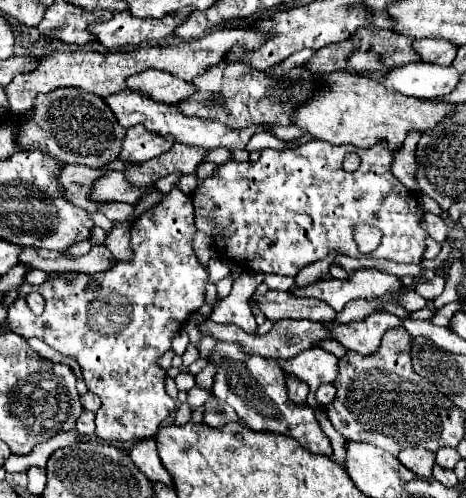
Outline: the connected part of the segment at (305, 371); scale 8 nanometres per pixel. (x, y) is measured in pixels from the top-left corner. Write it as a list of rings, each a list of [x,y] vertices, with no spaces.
[[[310,348],[290,360],[284,360],[280,368],[284,376],[292,376],[300,382],[306,382],[314,392],[320,384],[334,382],[338,374],[338,358],[334,354],[324,352],[322,348]]]

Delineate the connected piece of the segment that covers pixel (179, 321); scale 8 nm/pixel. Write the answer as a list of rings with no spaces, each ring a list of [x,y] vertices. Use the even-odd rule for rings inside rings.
[[[172,188],[172,192],[158,202],[158,206],[146,210],[144,216],[134,222],[134,256],[130,262],[116,262],[114,268],[96,278],[74,272],[52,278],[40,286],[26,286],[20,292],[20,298],[8,306],[8,330],[22,338],[40,338],[60,354],[78,360],[88,390],[98,394],[102,400],[102,406],[96,412],[96,436],[102,440],[152,438],[156,436],[164,418],[176,408],[174,400],[164,392],[166,372],[158,368],[156,360],[170,350],[172,336],[184,326],[188,316],[204,304],[208,272],[192,248],[194,232],[196,224],[192,198],[182,194],[178,188]],[[36,290],[46,300],[46,308],[40,316],[36,316],[26,304],[26,294]]]

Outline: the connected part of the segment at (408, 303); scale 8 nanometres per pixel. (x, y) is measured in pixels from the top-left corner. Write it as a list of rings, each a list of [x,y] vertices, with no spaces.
[[[402,288],[400,294],[396,294],[394,298],[386,298],[386,300],[398,300],[398,302],[402,302],[402,306],[404,306],[408,312],[414,312],[414,310],[420,310],[420,308],[426,306],[426,300],[424,300],[420,294],[416,294],[414,290],[408,292],[408,294],[404,294],[404,288]]]

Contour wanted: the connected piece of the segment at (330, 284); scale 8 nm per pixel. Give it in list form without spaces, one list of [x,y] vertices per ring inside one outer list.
[[[360,268],[356,272],[350,272],[346,280],[330,278],[302,288],[292,286],[290,294],[300,298],[316,298],[340,314],[342,308],[352,300],[380,300],[386,294],[396,294],[400,288],[402,280],[398,276],[386,274],[378,268]]]

